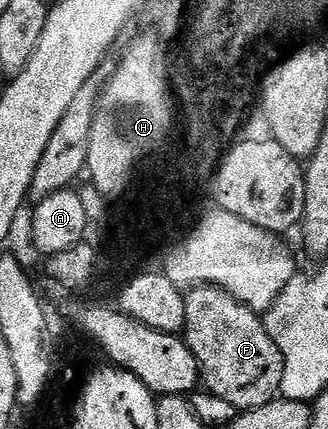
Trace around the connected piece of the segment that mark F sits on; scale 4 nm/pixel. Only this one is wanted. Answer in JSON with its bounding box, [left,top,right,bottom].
[183,286,283,412]

